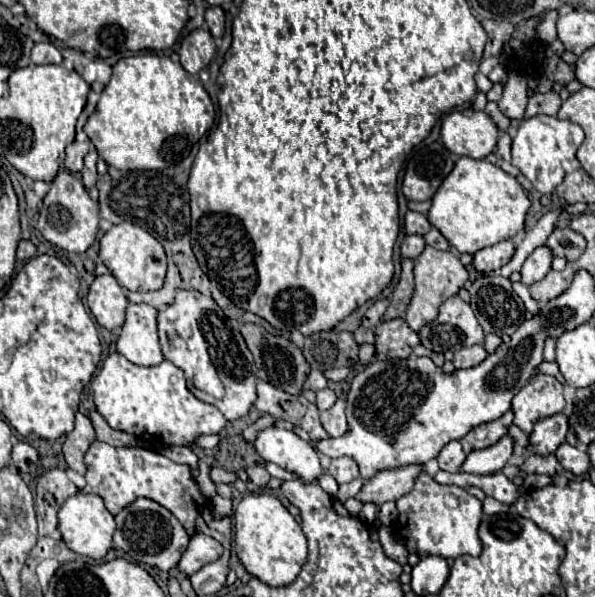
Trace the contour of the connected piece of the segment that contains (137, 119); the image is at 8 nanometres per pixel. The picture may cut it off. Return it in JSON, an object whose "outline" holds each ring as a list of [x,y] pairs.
{"outline":[[[137,54],[121,58],[113,66],[111,82],[101,92],[97,110],[85,124],[85,134],[95,144],[99,156],[117,170],[165,170],[189,156],[193,144],[213,126],[215,106],[197,76],[183,70],[169,56]]]}

